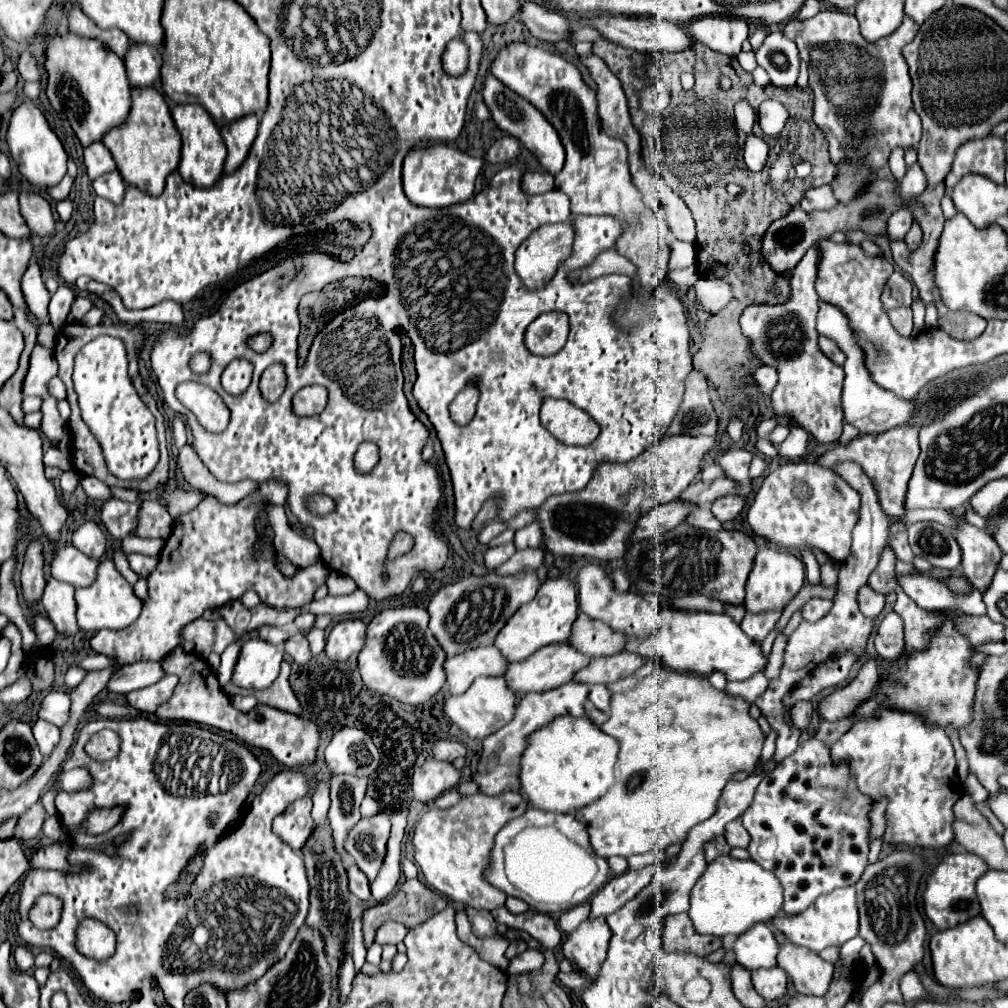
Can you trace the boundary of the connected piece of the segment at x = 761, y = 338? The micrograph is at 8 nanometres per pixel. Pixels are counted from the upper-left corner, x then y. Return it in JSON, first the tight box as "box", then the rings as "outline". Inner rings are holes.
{"box":[740,245,844,443],"outline":[[[816,245],[808,249],[802,261],[794,267],[790,279],[790,297],[786,303],[748,305],[740,317],[742,335],[750,343],[750,353],[760,359],[762,365],[770,365],[778,371],[778,385],[772,393],[772,409],[778,419],[792,421],[806,429],[818,443],[834,443],[842,435],[842,407],[840,391],[844,371],[830,361],[818,347],[816,313],[818,295],[814,291],[816,279]]]}

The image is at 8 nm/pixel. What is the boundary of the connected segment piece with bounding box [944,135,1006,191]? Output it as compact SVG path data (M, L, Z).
M988 135L984 139L972 139L972 143L966 143L960 147L956 153L956 159L952 163L952 171L948 173L946 189L950 191L954 183L966 173L972 173L972 169L994 183L1004 183L1004 171L1006 171L1006 161L1004 161L1004 141Z

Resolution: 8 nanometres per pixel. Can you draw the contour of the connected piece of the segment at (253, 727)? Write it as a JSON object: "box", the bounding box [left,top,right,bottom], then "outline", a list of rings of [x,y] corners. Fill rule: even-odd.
{"box":[156,645,320,767],"outline":[[[178,645],[168,657],[162,659],[162,669],[166,675],[176,675],[178,685],[172,697],[156,709],[156,717],[162,721],[186,721],[196,725],[208,725],[226,733],[236,735],[250,747],[268,749],[276,761],[288,767],[308,767],[316,761],[316,751],[320,745],[320,729],[300,715],[292,715],[268,705],[256,705],[252,711],[242,713],[230,705],[226,693],[222,693],[220,683],[208,663],[200,659],[196,653],[186,653],[182,645]]]}

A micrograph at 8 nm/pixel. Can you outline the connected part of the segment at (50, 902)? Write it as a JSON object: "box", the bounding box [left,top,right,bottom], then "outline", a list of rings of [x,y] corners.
{"box":[30,895,62,929],"outline":[[[40,895],[30,909],[30,921],[38,929],[52,929],[60,921],[62,901],[52,895]]]}

